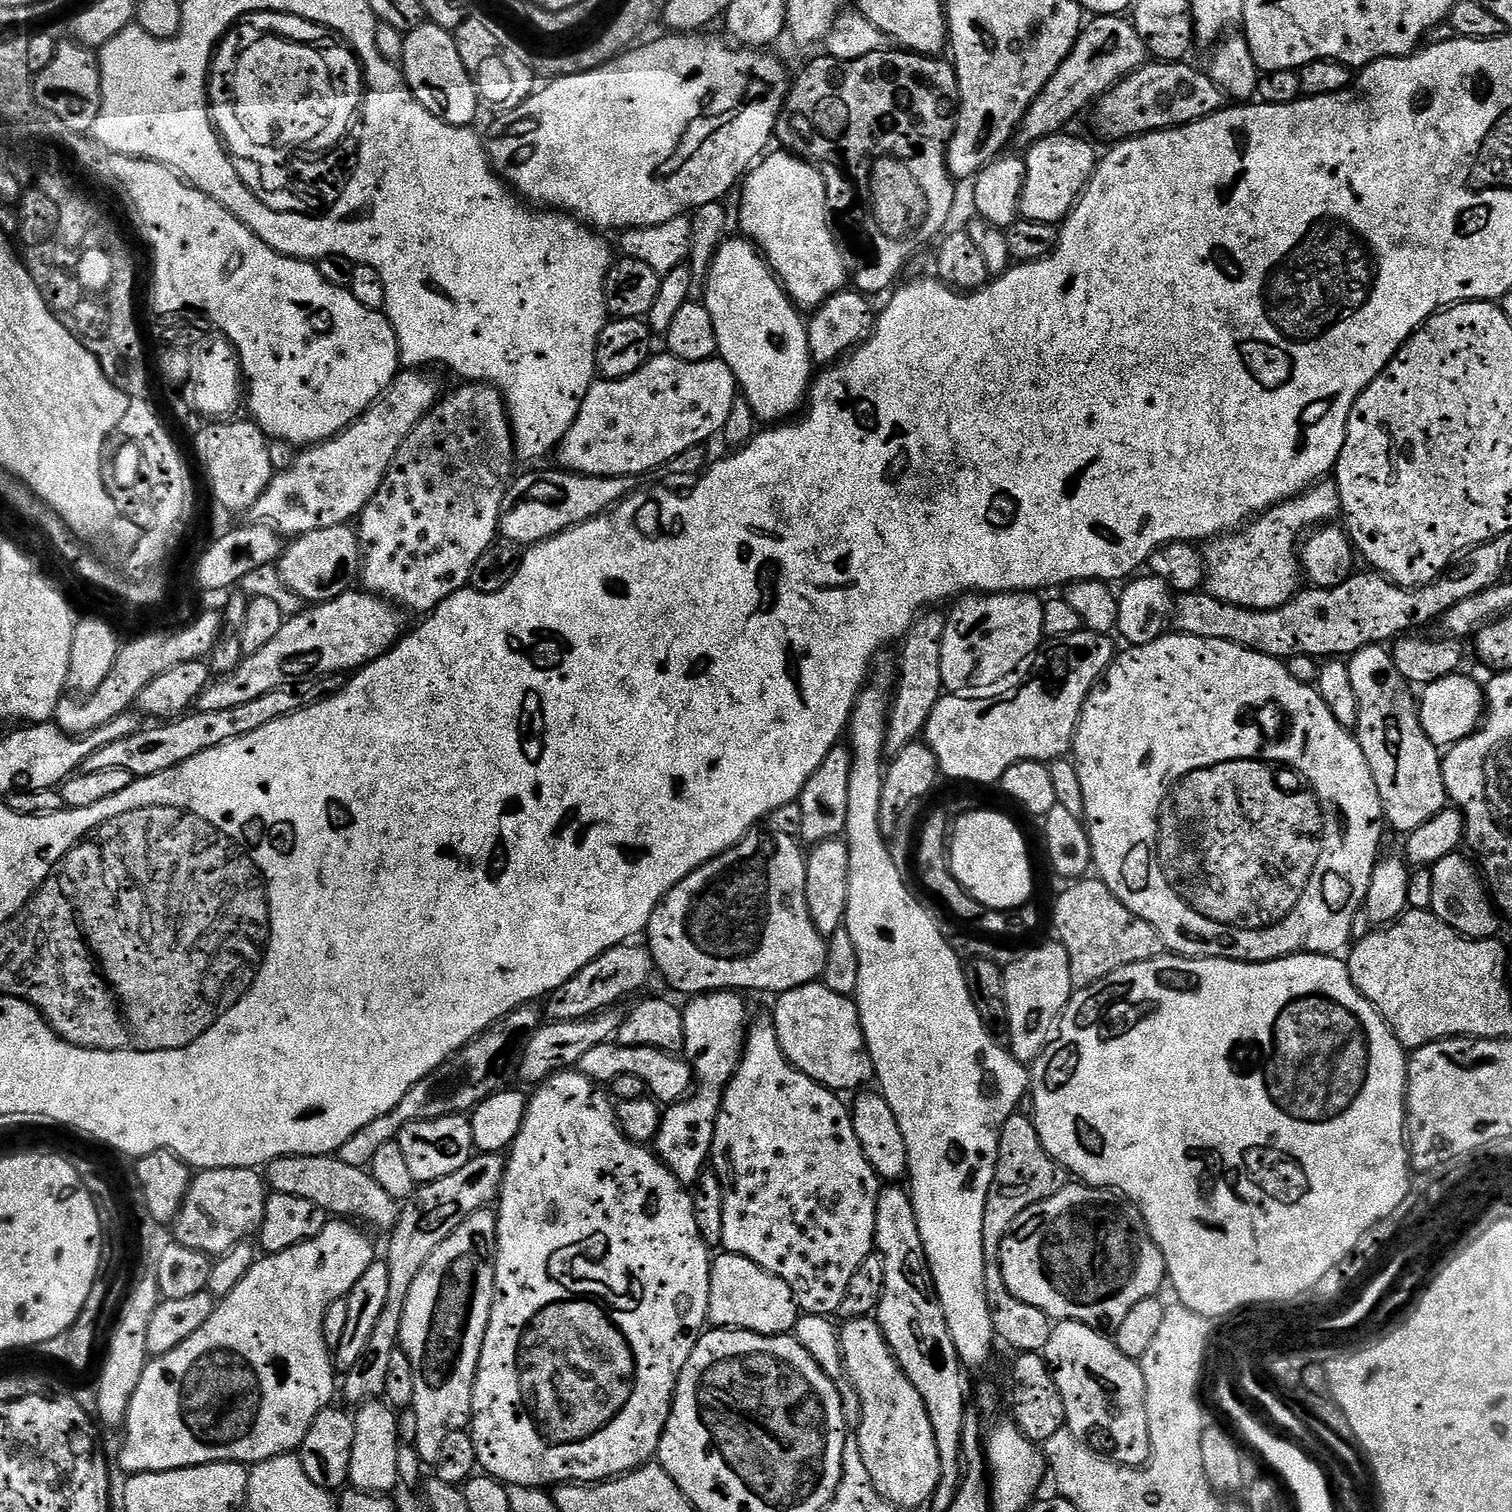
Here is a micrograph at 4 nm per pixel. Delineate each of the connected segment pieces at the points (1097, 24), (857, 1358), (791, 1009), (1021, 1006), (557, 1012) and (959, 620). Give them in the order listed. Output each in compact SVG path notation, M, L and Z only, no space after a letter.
M1123 15L1097 16L1085 23L1072 53L1058 66L1054 78L1026 110L1014 137L1015 143L1031 146L1048 136L1063 133L1064 128L1083 108L1091 109L1119 80L1138 71L1146 60L1146 45L1131 19Z
M875 1319L850 1320L839 1329L840 1352L844 1356L844 1374L854 1386L860 1399L860 1449L866 1474L870 1474L870 1482L882 1498L897 1504L902 1510L920 1508L931 1501L940 1481L940 1463L938 1462L938 1446L934 1442L934 1426L930 1426L930 1414L926 1414L926 1406L922 1402L922 1394L914 1390L910 1378L898 1366L892 1357L890 1346L882 1334Z
M817 982L789 992L781 992L777 1000L780 1001L776 1004L774 1023L778 1042L788 1061L799 1072L804 1072L810 1078L814 1078L814 1082L818 1082L824 1088L832 1089L837 1094L852 1091L855 1093L867 1085L864 1084L867 1080L873 1079L872 1059L864 1041L864 1031L860 1025L860 1011L856 1009L855 999L834 994L834 990L830 990L822 982Z
M1059 942L1051 943L1030 949L1025 956L1018 957L1012 965L1004 968L1002 1002L1008 1008L1006 1040L1012 1056L1019 1064L1025 1066L1036 1061L1050 1043L1050 1037L1060 1017L1064 1015L1064 1008L1074 991L1070 978L1070 958Z
M625 942L614 946L610 950L603 952L598 958L594 958L594 962L582 966L582 970L578 970L578 974L574 978L570 978L570 982L558 986L558 990L554 990L547 997L547 1019L549 1021L561 1020L562 1022L570 1022L571 1020L587 1020L597 1016L598 1013L619 1005L616 1003L618 1003L623 996L634 995L651 976L654 976L654 965L652 963L652 955L648 952L647 947L640 945L639 948L636 942Z
M1030 592L968 594L957 599L951 608L952 612L947 613L948 625L942 638L942 682L945 693L987 693L984 692L987 688L1010 679L1024 663L1027 665L1041 651L1045 643L1046 637L1042 626L1044 600L1039 595Z

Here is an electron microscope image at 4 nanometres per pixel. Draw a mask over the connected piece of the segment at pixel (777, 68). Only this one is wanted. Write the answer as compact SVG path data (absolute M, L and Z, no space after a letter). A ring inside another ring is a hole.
M708 34L667 35L661 40L652 40L649 44L641 43L639 46L629 48L627 52L608 64L603 64L601 68L573 76L549 79L544 89L541 87L533 91L528 100L518 105L513 112L497 115L488 136L486 132L486 151L493 172L507 181L525 201L548 210L563 210L596 230L654 227L660 223L670 222L671 219L683 217L685 214L695 213L707 204L723 201L725 199L723 196L736 183L737 187L745 179L749 169L769 151L774 140L776 123L780 112L784 109L784 99L788 97L790 76L784 73L783 66L774 57L764 56L768 54L763 51L745 50L731 43L723 44L716 36L704 36Z

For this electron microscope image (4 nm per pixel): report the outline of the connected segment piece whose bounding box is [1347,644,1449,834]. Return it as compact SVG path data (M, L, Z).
M1372 644L1369 648L1358 650L1347 661L1347 666L1354 685L1354 694L1358 694L1360 703L1354 732L1362 746L1362 754L1366 754L1370 774L1374 774L1374 786L1378 786L1378 798L1382 802L1387 827L1401 834L1418 830L1422 822L1430 822L1430 818L1434 818L1434 814L1438 814L1449 803L1448 791L1444 785L1441 749L1434 742L1430 742L1430 738L1426 738L1413 685L1404 680L1402 674L1398 674L1398 666L1394 666L1392 653L1387 647Z

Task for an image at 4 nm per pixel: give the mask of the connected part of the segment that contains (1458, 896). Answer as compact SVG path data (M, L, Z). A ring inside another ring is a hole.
M1461 854L1447 855L1431 867L1434 883L1430 910L1461 936L1472 940L1493 939L1498 934L1501 921L1475 863Z

